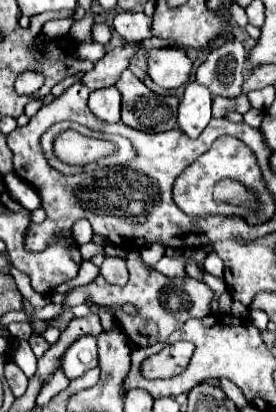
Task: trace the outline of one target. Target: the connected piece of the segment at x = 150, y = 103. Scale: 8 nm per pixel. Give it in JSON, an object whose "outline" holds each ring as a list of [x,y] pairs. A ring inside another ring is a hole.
{"outline":[[[125,70],[121,74],[121,80],[117,84],[119,92],[123,94],[123,104],[121,104],[121,122],[141,130],[141,132],[165,132],[171,128],[177,128],[177,98],[175,96],[163,96],[153,90],[149,90],[131,70]]]}

